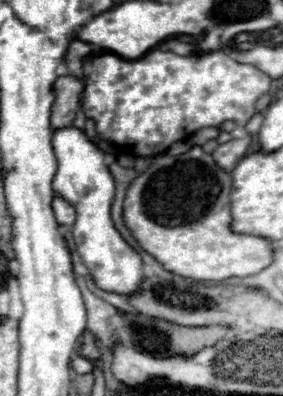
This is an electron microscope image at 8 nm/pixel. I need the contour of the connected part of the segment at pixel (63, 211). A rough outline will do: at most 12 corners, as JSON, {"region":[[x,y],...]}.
{"region":[[56,196],[52,208],[56,222],[72,226],[76,210],[64,198]]}

